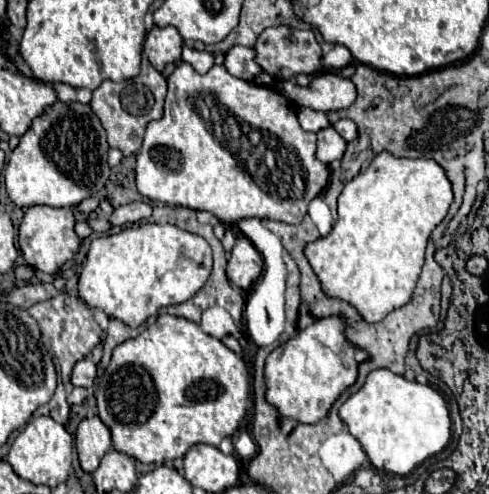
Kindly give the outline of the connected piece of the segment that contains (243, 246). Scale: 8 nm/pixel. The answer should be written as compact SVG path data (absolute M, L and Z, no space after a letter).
M237 237L237 243L231 251L231 259L227 263L227 277L241 287L243 291L249 291L253 283L261 277L263 271L263 257L253 247L253 243L247 237Z

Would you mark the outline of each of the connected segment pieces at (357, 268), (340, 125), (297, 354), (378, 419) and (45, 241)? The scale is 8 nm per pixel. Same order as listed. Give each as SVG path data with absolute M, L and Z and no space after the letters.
M377 153L369 167L353 177L337 199L339 219L327 237L321 237L305 247L305 255L317 273L329 297L343 299L357 307L369 323L383 321L393 309L407 305L425 263L425 249L431 231L445 219L453 203L451 181L433 159L393 157L391 153Z
M339 119L333 129L349 143L349 141L355 141L357 139L357 125L351 121L351 119Z
M341 315L317 319L313 325L301 329L293 339L279 345L265 363L265 383L267 383L267 399L271 405L279 409L283 417L297 419L301 423L317 423L327 417L329 407L341 395L343 389L357 381L357 361L355 361L355 347L345 337L347 321Z
M389 369L371 371L365 385L339 407L339 417L361 443L375 469L401 477L427 457L441 453L451 439L451 419L445 399L433 387L407 381Z
M35 205L35 207L27 209L29 213L33 213L33 219L23 221L19 225L19 245L21 245L23 259L27 261L27 265L31 265L37 271L55 275L79 251L81 241L75 233L75 215L73 215L71 207L65 207L65 209L49 207L49 221L43 221L45 215L37 217L37 213L35 213L37 207L47 207L47 205Z

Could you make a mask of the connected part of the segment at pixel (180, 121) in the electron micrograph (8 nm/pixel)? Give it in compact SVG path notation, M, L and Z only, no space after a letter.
M179 63L177 69L171 73L171 77L167 79L169 83L169 91L167 91L167 99L165 99L165 113L159 121L151 121L147 125L147 133L143 139L143 147L141 151L137 151L137 167L135 167L135 175L137 175L137 189L141 195L149 197L151 201L159 201L159 203L167 203L167 205L181 205L181 207L189 207L193 211L209 211L213 213L219 221L223 223L237 223L245 217L259 217L259 219L273 219L273 221L283 221L283 223L293 223L299 225L303 221L303 217L307 215L307 205L313 197L317 197L327 181L329 181L329 167L325 163L321 163L315 157L315 133L307 133L301 129L297 115L295 115L295 107L293 103L263 85L257 83L249 83L249 81L241 81L233 75L227 73L227 69L223 65L213 65L205 75L195 73L195 69L189 63Z

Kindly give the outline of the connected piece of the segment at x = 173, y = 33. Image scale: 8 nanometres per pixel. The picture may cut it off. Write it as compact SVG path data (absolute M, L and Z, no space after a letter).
M153 27L145 41L145 55L157 71L163 71L167 63L181 61L183 39L175 27Z

